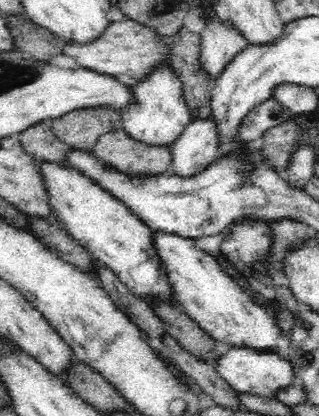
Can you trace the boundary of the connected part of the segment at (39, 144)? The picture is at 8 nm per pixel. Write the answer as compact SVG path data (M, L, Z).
M50 120L19 134L19 141L25 152L34 156L38 161L62 167L70 166L69 155L73 149L66 147L66 144L52 133Z

